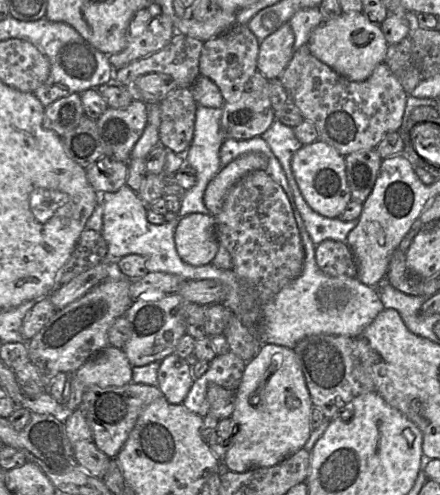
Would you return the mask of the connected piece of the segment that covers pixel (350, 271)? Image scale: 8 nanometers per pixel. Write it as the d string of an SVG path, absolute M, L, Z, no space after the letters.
M326 239L315 249L318 267L328 276L356 277L357 265L351 248L346 242Z

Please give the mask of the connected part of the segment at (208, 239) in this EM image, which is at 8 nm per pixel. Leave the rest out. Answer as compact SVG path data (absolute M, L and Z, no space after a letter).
M192 213L180 219L174 240L180 258L192 266L210 264L220 244L214 216Z

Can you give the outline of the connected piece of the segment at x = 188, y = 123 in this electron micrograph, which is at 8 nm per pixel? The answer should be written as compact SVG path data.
M177 87L159 105L161 110L160 144L176 154L184 154L193 140L198 106L191 88Z

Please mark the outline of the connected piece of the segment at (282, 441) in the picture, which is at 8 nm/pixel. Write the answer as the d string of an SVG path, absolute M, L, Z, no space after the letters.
M262 344L254 358L247 362L236 393L237 398L231 419L237 424L239 431L234 437L234 444L223 460L230 471L243 473L253 468L274 466L304 448L313 430L311 416L314 405L305 376L292 348L276 344Z

